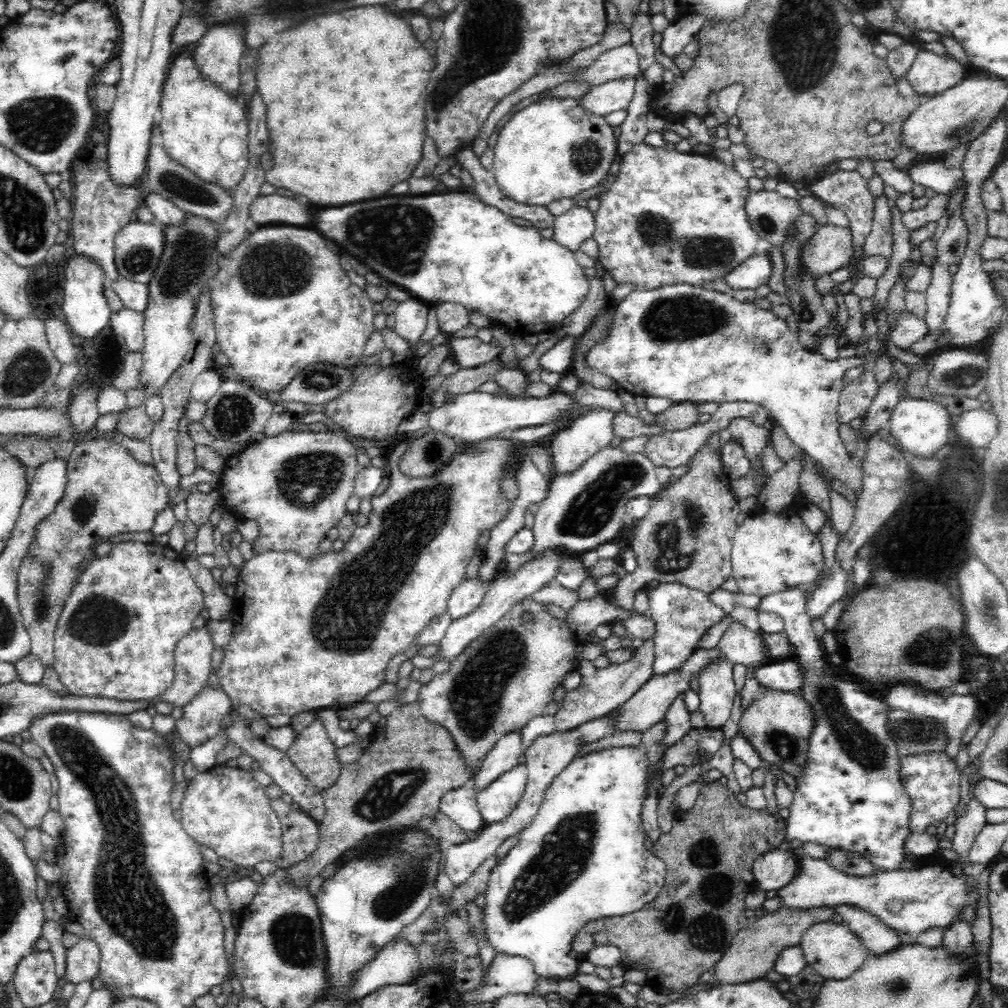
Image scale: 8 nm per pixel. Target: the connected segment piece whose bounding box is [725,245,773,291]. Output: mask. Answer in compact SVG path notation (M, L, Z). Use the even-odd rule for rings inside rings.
M763 245L738 268L732 269L732 272L725 276L725 280L732 291L756 290L760 286L768 284L768 280L772 276L772 265L768 247Z

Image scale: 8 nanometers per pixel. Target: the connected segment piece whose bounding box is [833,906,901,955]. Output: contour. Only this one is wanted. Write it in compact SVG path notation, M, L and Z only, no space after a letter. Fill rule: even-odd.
M834 907L842 916L842 924L852 931L869 950L870 955L884 955L901 946L898 934L876 916L857 907Z

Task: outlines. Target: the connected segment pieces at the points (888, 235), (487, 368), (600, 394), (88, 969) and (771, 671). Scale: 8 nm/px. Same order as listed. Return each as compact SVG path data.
M882 192L880 196L873 198L874 214L873 225L870 234L866 237L863 252L870 256L891 256L893 242L893 218L891 207L888 205L888 197Z
M499 357L492 358L486 364L472 367L460 368L441 384L440 390L448 396L476 392L481 385L492 381L496 373L504 367Z
M582 382L573 398L582 409L610 409L612 413L616 414L625 408L617 391L595 388L586 382Z
M81 938L78 944L66 949L65 958L68 983L92 981L98 974L100 951L92 940Z
M794 659L784 662L770 661L764 666L756 667L752 677L765 689L782 692L797 692L804 684L804 675Z

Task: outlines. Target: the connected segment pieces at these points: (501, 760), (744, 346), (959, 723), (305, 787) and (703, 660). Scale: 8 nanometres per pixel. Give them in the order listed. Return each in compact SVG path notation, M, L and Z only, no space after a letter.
M521 728L504 734L500 740L496 741L494 748L482 761L477 775L472 778L471 782L475 785L476 790L486 788L492 780L496 780L504 772L512 770L514 766L518 766L518 756L523 753L523 750Z
M673 284L663 286L657 289L644 289L634 290L624 300L621 300L615 305L613 318L608 329L608 333L602 336L594 346L587 350L584 355L584 361L588 368L592 368L596 373L602 373L607 377L610 377L612 381L618 385L618 389L623 389L628 393L632 393L634 396L639 395L642 397L650 398L656 397L658 399L666 398L674 403L693 403L703 404L706 402L726 403L726 402L746 402L747 404L756 404L762 406L768 415L770 420L777 426L780 426L788 439L800 449L804 450L806 456L812 459L814 462L822 464L822 467L834 478L841 480L848 488L851 488L853 492L860 490L860 478L862 478L861 465L853 464L851 456L847 452L846 446L839 435L840 422L838 421L837 411L839 408L839 399L841 398L841 391L846 385L843 381L845 376L844 372L848 368L852 368L858 365L862 365L864 362L864 356L860 353L854 358L836 358L836 360L826 360L822 355L814 351L807 349L803 344L800 344L798 340L796 329L790 322L790 320L784 320L778 315L774 314L771 310L762 308L756 308L754 303L741 303L734 300L731 294L720 293L711 287L697 287L691 284Z
M898 684L898 686L890 688L890 692L886 694L886 702L892 708L906 710L916 715L926 715L938 721L944 727L944 733L946 733L945 751L950 758L956 758L966 728L968 728L971 722L976 720L975 712L977 711L977 702L974 700L974 696L958 696L958 694L952 693L947 698L944 698L940 697L939 692L924 692L920 688L914 688L914 686L902 686L902 684Z
M228 717L224 718L221 722L223 728L229 728L227 734L229 734L229 740L234 742L236 746L240 746L243 752L252 756L253 760L260 763L261 770L264 770L266 774L272 777L274 784L278 784L282 789L282 792L292 797L292 802L295 802L300 806L300 811L306 813L306 815L312 817L318 824L323 820L325 815L325 802L322 790L318 790L313 783L310 783L300 771L297 770L296 765L288 758L288 755L284 751L271 747L265 743L262 739L256 738L250 729L244 725L244 722L237 721L234 723L228 723Z
M719 646L716 648L698 648L690 654L691 656L680 666L678 671L668 672L668 674L654 674L646 684L630 698L630 700L622 703L615 712L613 717L613 732L626 732L626 730L634 730L634 732L646 732L648 728L654 726L658 720L662 720L666 711L670 708L671 702L677 699L690 689L692 678L699 676L704 668L710 666L712 662L726 661L726 656L721 652Z

